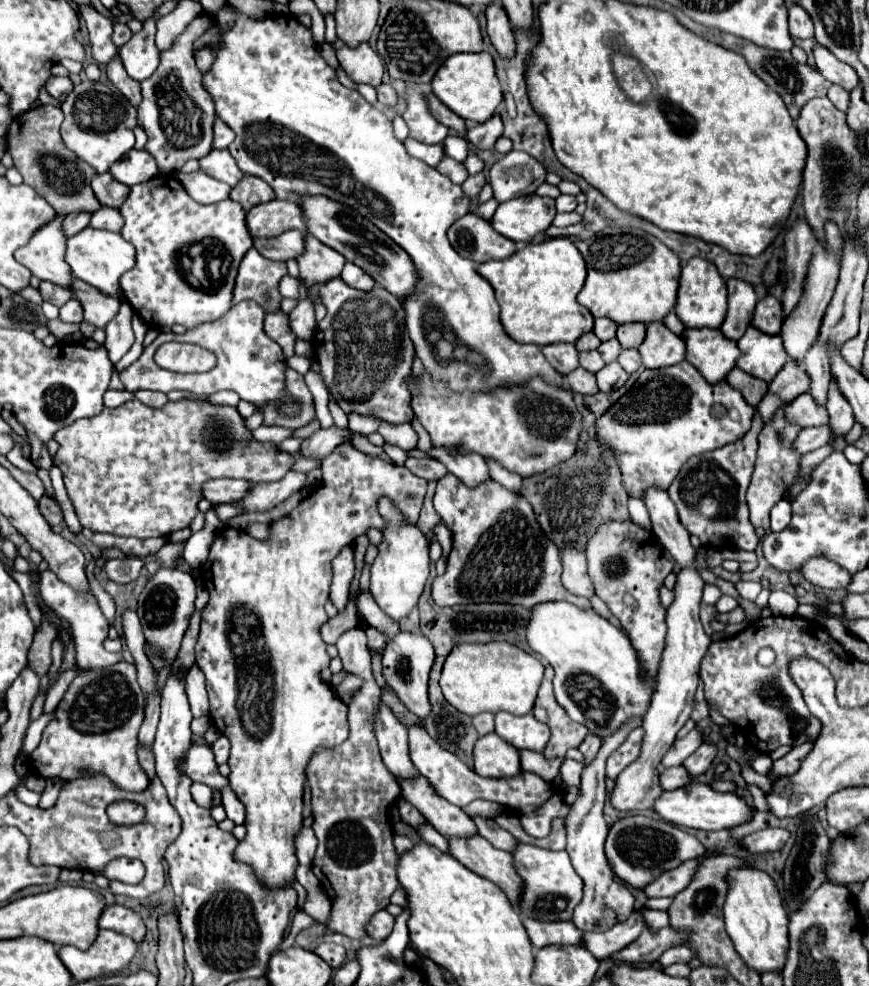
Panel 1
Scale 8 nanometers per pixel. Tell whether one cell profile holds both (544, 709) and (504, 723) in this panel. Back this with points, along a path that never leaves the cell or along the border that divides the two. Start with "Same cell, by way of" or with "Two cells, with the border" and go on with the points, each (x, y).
Two cells, with the border (532, 713), (539, 722), (544, 722), (550, 728), (550, 740), (543, 753)

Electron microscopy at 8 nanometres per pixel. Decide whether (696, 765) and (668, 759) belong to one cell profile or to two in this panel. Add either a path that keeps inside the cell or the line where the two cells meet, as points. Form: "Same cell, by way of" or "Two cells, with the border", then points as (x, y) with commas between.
Two cells, with the border (683, 765), (683, 762), (691, 754), (694, 754), (697, 751), (697, 748), (699, 748), (699, 746), (702, 743)

